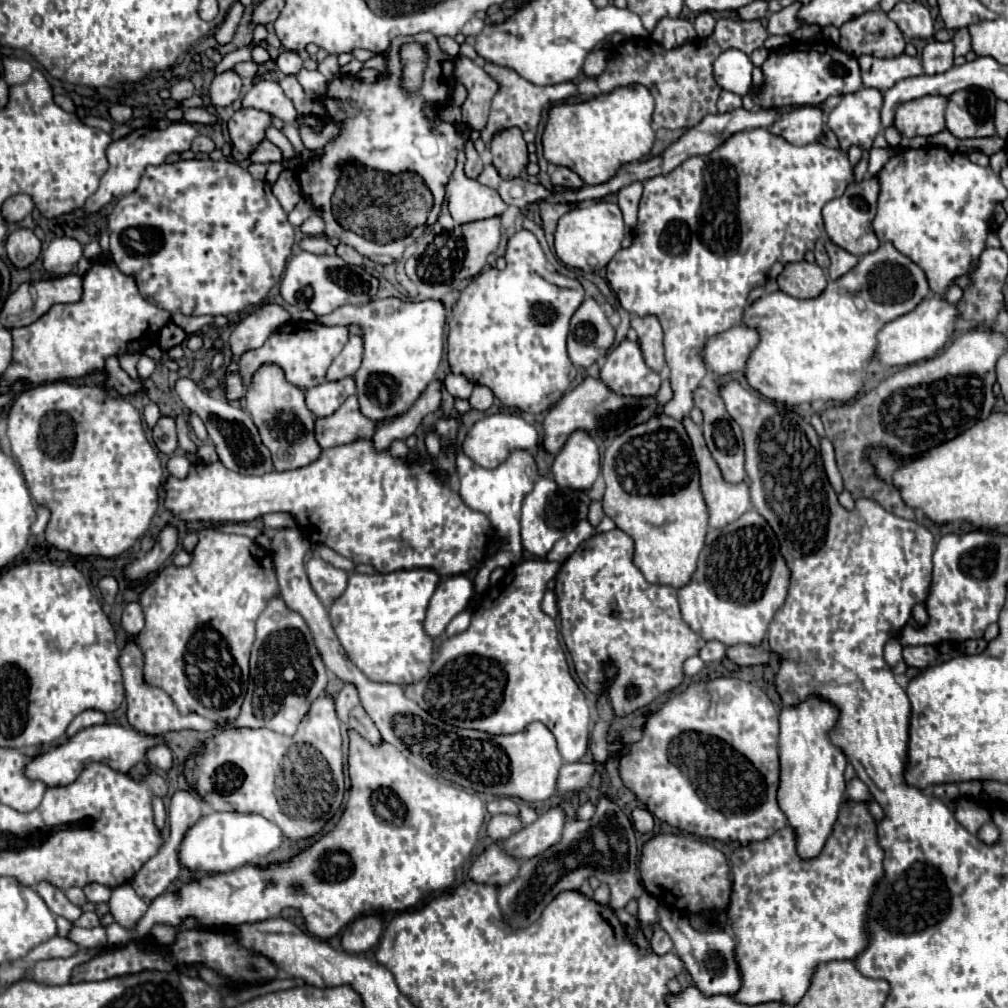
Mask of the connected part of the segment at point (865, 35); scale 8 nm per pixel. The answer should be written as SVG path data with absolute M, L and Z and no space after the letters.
M871 10L841 26L839 48L855 58L861 54L871 54L875 58L893 58L903 54L905 36L885 12Z

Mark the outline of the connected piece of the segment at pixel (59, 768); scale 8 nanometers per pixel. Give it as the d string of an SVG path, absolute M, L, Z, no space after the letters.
M117 724L91 726L91 728L85 728L85 730L77 732L75 736L67 738L65 742L53 744L53 746L45 748L45 752L39 752L25 766L25 776L29 780L41 780L47 786L67 786L79 776L83 766L87 766L91 762L101 762L101 764L107 764L113 770L127 772L137 762L145 762L145 750L149 746L157 744L157 742L163 742L163 740L155 738L155 736L141 734L141 732L133 730L133 728L117 726Z

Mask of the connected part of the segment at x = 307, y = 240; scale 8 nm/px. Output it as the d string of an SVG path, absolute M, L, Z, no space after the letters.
M305 236L299 242L299 248L313 254L335 254L335 248L329 244L325 236Z

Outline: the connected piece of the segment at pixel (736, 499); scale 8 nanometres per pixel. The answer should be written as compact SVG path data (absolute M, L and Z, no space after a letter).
M685 416L681 422L683 422L683 426L685 426L685 430L687 430L689 438L691 438L693 452L695 452L695 458L697 458L697 466L699 466L699 474L701 474L701 492L703 492L703 498L705 498L707 508L709 508L709 526L711 528L723 528L723 526L727 526L727 522L733 522L735 518L739 518L741 514L745 514L747 510L751 510L747 482L741 482L741 484L723 482L721 472L719 472L715 460L711 458L711 454L709 454L709 450L705 446L701 428L697 424L693 424L693 420L689 416Z

